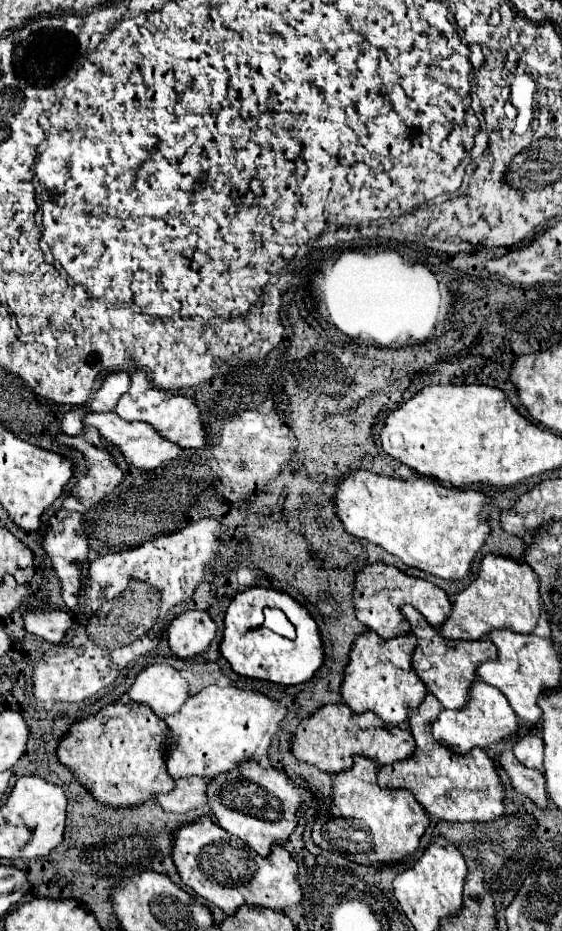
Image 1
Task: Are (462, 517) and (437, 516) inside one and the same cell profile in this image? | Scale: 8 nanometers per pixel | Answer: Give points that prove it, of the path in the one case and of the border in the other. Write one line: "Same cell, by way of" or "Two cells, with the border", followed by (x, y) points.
Same cell, by way of (461, 515)

